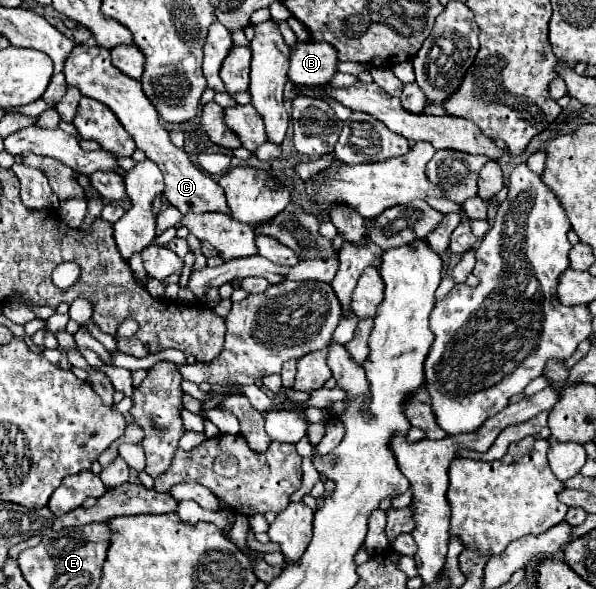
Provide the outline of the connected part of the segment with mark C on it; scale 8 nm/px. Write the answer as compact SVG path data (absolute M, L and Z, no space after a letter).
M76 45L72 49L72 53L68 55L68 59L64 61L62 72L66 75L66 83L80 89L80 93L84 97L96 99L96 101L104 103L106 107L110 107L112 113L122 123L122 127L132 135L138 149L142 149L146 153L146 157L160 167L160 171L166 179L164 195L170 201L170 205L174 205L182 215L214 213L214 211L228 213L228 209L224 205L224 189L220 189L220 185L210 175L206 175L196 165L192 165L192 161L188 159L184 149L178 149L176 145L170 143L168 131L160 125L160 117L158 117L154 105L144 95L140 81L132 81L128 75L120 73L112 65L110 53L106 49L100 49L98 45L94 45L94 47Z

